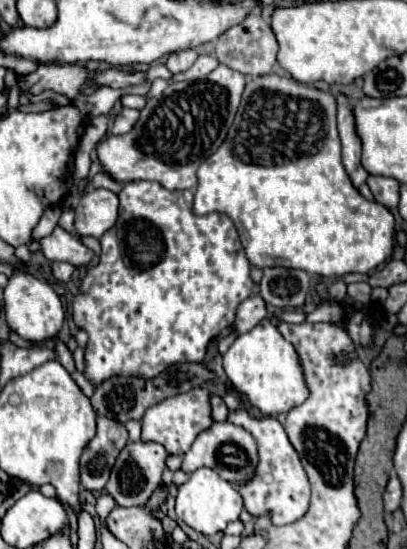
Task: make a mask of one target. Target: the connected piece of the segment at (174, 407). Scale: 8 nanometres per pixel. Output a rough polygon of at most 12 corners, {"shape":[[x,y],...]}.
{"shape":[[205,387],[149,407],[141,439],[185,455],[213,423]]}

